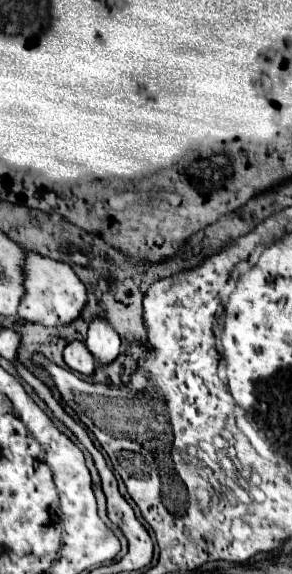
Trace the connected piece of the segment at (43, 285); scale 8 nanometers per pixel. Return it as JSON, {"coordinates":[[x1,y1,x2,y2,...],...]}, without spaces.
{"coordinates":[[27,253,25,259,25,299,21,301,19,307,19,317,29,323,39,323,43,327,61,327,61,325,71,325,83,311,87,303,87,289,85,285,77,279,77,275,71,271,69,265,45,259,37,253]]}

